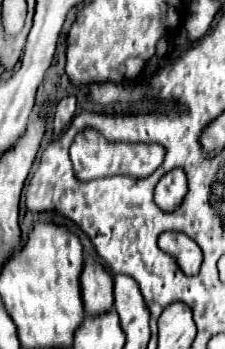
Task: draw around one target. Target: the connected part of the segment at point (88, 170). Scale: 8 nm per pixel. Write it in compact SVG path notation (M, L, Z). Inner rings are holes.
M87 129L77 133L71 145L71 161L75 177L81 181L91 181L97 177L109 175L131 175L131 177L149 177L165 159L165 147L161 143L109 143L99 131Z

